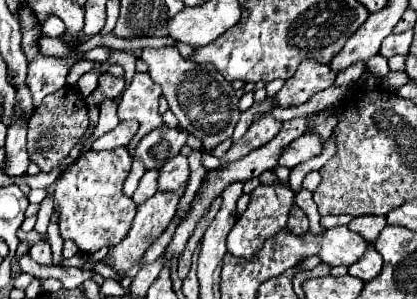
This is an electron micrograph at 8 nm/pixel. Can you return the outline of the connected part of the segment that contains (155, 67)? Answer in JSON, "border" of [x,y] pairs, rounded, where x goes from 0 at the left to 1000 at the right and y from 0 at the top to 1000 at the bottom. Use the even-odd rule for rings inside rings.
{"border":[[[424,157],[343,164],[343,204],[357,217],[362,264],[386,284],[405,365],[429,398],[429,418],[487,472],[487,498],[511,498],[540,465],[554,465],[559,431],[578,391],[568,318],[549,271],[516,231],[516,217],[482,217],[434,191]]]}

